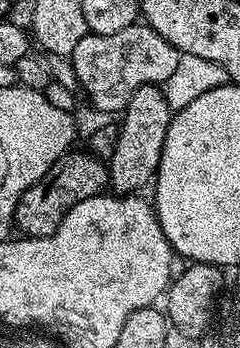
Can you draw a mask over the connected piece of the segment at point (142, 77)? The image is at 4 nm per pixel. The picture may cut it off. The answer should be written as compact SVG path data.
M135 24L112 36L88 33L83 36L72 55L81 93L90 97L90 102L102 116L114 116L125 110L138 88L145 85L165 84L176 69L178 50L150 26Z

